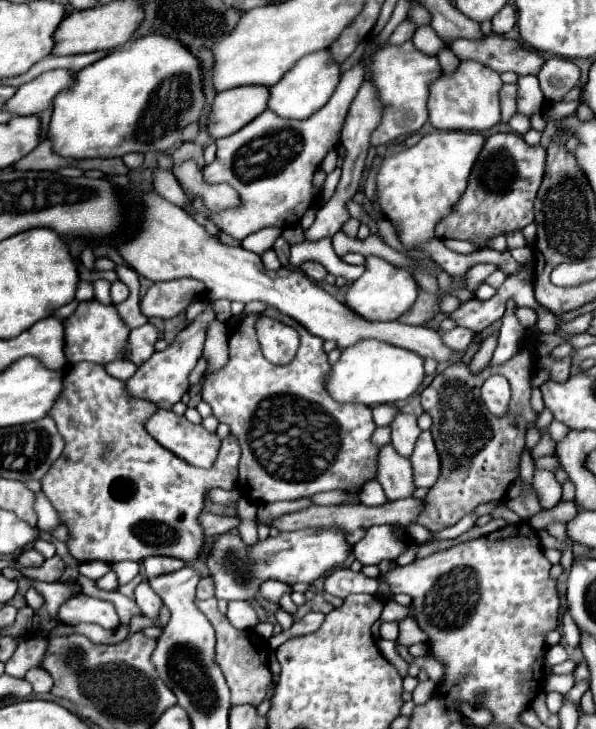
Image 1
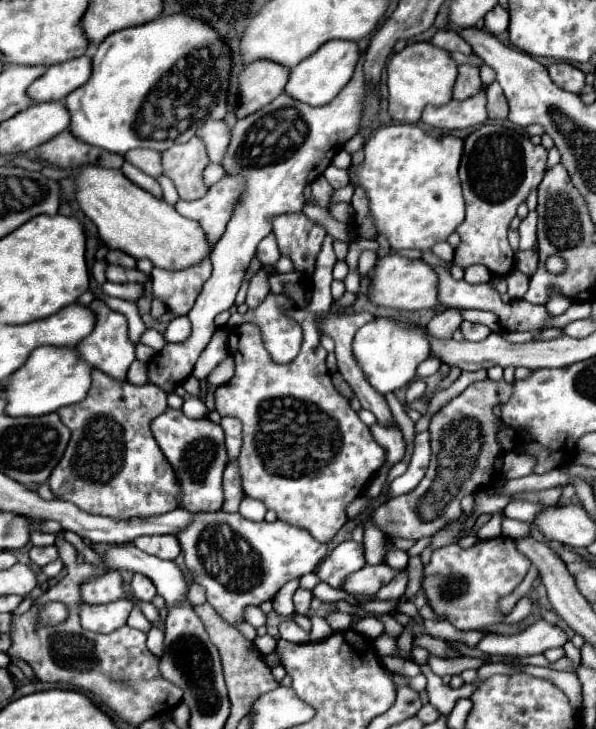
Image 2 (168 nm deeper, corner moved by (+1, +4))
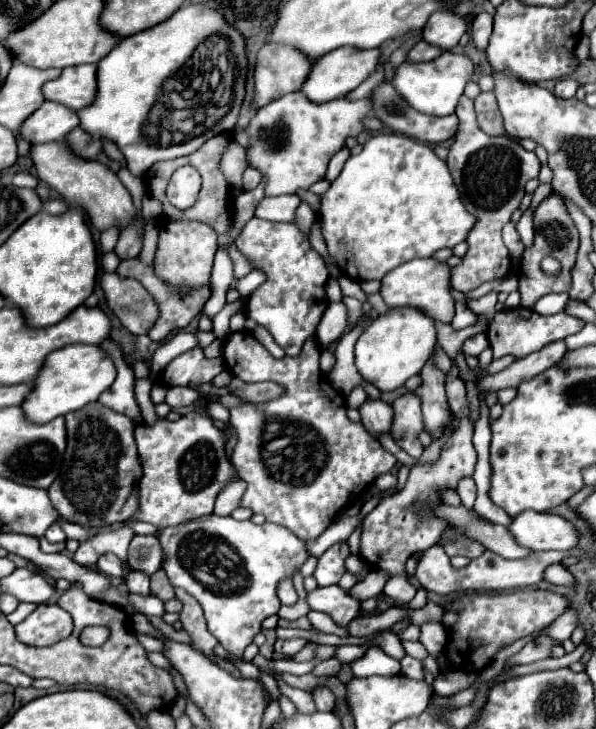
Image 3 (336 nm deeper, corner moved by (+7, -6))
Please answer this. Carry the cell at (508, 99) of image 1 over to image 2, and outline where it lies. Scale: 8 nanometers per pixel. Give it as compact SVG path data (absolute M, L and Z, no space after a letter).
M493 82L491 86L487 86L485 96L487 96L489 120L505 120L507 114L509 114L509 104L507 104L507 98L503 96L503 90L499 88L499 84Z

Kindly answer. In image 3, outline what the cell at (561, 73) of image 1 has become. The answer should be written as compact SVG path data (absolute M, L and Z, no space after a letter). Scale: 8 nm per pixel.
M561 78L555 82L555 88L553 88L553 94L557 98L573 98L575 92L579 88L579 82L571 80L571 78Z

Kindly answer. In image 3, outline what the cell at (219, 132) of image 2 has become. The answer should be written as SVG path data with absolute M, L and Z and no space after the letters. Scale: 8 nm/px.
M233 140L227 146L227 150L223 152L219 170L225 174L225 178L233 190L241 188L241 174L245 170L245 148L241 148L237 140Z

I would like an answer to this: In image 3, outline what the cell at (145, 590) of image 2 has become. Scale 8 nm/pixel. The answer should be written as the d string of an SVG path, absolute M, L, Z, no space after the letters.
M135 570L133 574L129 574L127 578L127 588L131 594L139 594L139 596L149 596L149 576Z

